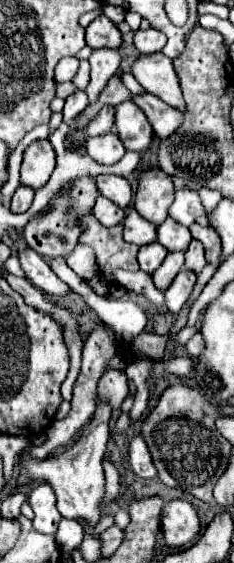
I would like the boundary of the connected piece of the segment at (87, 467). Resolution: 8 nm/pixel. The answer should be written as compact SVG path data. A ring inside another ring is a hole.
M99 405L93 419L85 425L83 435L79 437L79 441L69 447L67 451L63 451L57 457L45 459L41 463L29 459L27 455L21 459L23 463L23 477L21 477L21 485L27 485L29 479L45 479L55 495L57 495L57 509L65 519L73 519L73 521L83 521L87 523L89 529L95 529L99 519L101 519L101 505L103 505L103 497L105 497L105 477L103 477L103 457L105 457L105 447L109 441L109 419L111 419L111 407L109 405Z

